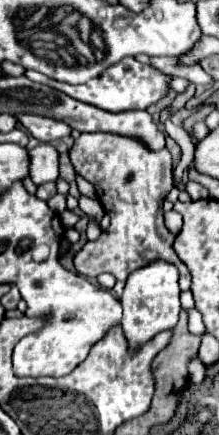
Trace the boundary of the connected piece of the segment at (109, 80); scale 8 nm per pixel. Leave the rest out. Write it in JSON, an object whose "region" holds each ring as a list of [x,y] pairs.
{"region":[[[125,57],[123,61],[107,67],[99,77],[93,77],[89,79],[87,83],[83,85],[69,85],[69,83],[61,83],[61,81],[55,81],[55,79],[49,79],[47,75],[41,75],[37,71],[31,71],[27,69],[25,71],[25,77],[27,79],[33,79],[35,83],[43,83],[43,85],[51,85],[53,89],[59,89],[63,93],[67,93],[69,97],[77,99],[77,101],[83,101],[83,103],[89,103],[89,105],[95,105],[99,109],[105,109],[105,111],[111,111],[111,113],[121,113],[121,111],[133,111],[133,109],[149,109],[151,105],[155,105],[157,101],[161,101],[169,91],[169,83],[171,83],[171,77],[157,71],[153,65],[143,65],[139,61],[135,61],[133,57]]]}

